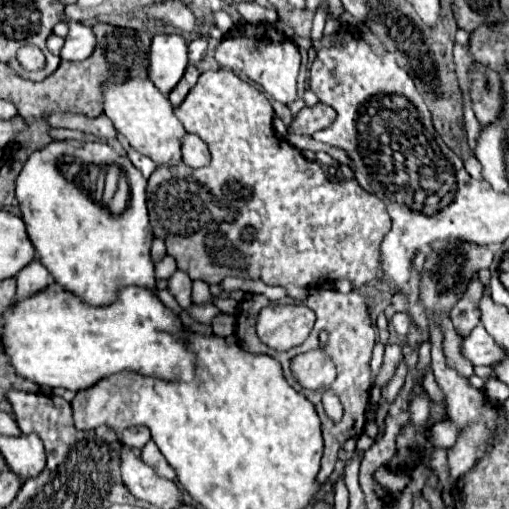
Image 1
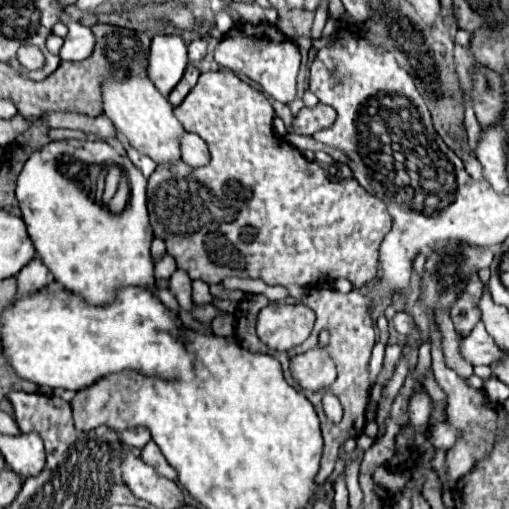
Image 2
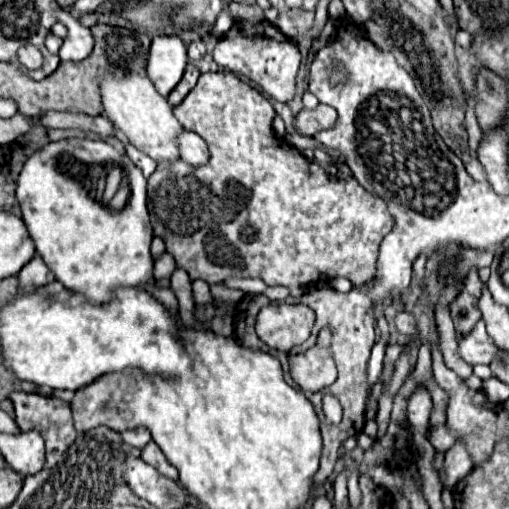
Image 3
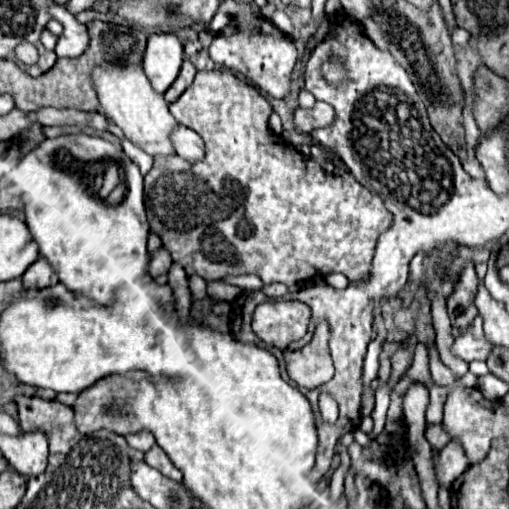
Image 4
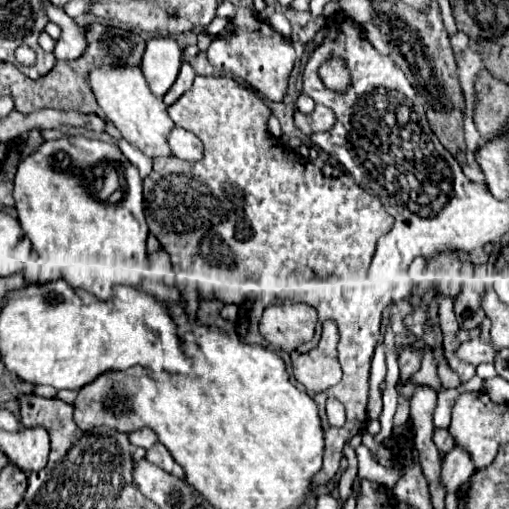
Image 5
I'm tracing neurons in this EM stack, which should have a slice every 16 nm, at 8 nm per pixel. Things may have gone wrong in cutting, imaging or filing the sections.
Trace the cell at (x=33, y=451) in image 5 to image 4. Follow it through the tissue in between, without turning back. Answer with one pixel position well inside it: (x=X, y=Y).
(x=28, y=455)

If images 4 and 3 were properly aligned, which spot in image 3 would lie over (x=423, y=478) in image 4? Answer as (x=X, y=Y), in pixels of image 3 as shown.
(x=426, y=481)

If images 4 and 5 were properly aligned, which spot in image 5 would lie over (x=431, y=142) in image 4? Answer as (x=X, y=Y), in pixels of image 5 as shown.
(x=430, y=145)

